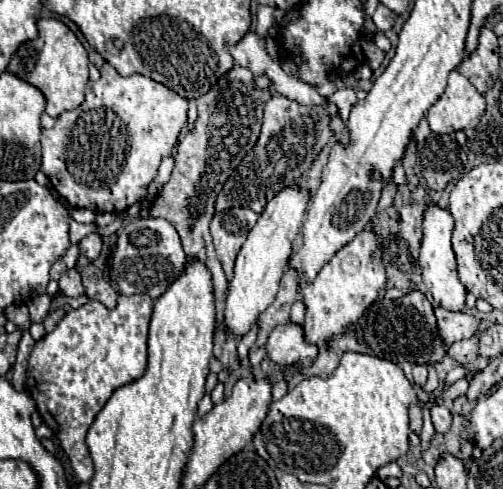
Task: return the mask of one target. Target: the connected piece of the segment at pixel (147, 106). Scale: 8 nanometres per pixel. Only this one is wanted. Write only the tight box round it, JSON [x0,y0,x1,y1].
[41,62,187,212]

